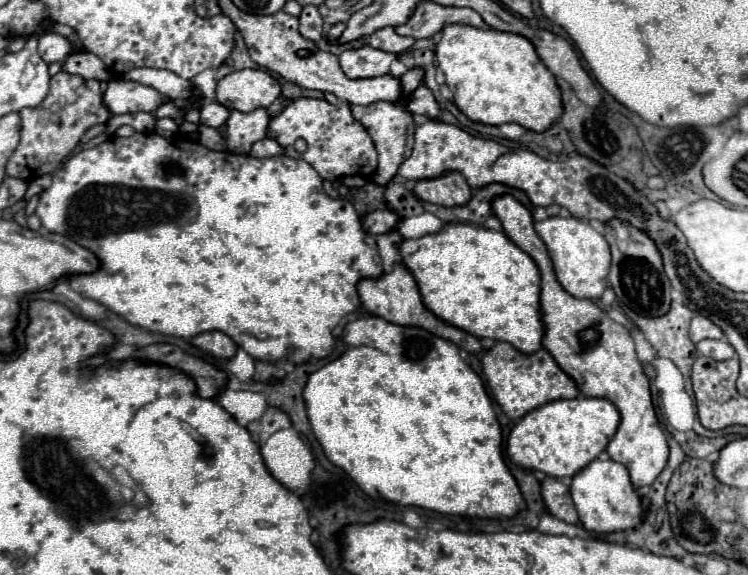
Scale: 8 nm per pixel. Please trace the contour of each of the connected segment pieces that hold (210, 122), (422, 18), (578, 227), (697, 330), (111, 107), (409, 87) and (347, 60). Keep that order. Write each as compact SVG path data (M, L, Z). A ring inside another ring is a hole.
M212 101L212 103L206 103L202 109L200 109L200 121L204 123L204 125L208 125L208 127L220 127L220 125L224 125L226 123L226 119L228 119L228 115L230 115L230 109L226 109L224 105L220 105L220 103L216 103L216 101Z
M424 1L416 7L416 11L408 23L396 27L396 33L398 35L410 35L414 39L434 37L436 33L442 31L442 27L446 23L462 23L462 25L472 25L478 29L490 29L474 9L444 7L444 5L438 5L432 1Z
M548 217L534 223L536 233L546 243L560 285L578 299L598 299L608 287L610 247L608 241L590 227L590 223L574 217Z
M694 315L692 325L690 325L690 339L692 343L698 343L702 339L722 339L724 333L720 327L716 327L710 319L704 315Z
M112 79L104 93L104 105L112 115L156 111L156 107L160 107L164 101L166 99L156 89L124 79Z
M410 69L406 75L402 75L400 77L400 81L402 81L402 87L404 87L404 93L408 95L408 93L412 93L418 85L420 85L420 81L424 79L424 71L422 69Z
M364 45L360 49L346 49L340 55L340 67L352 79L378 77L390 73L390 63L394 59L396 59L394 53Z

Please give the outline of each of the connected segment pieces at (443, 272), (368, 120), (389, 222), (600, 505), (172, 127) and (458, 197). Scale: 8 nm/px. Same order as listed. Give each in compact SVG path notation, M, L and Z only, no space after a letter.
M448 223L448 227L436 235L402 241L398 249L402 263L414 273L418 281L424 305L434 315L476 337L490 337L494 341L512 343L512 347L524 351L524 355L532 355L532 351L542 347L544 323L540 309L540 271L534 259L518 245L514 245L506 233L468 223Z
M378 101L366 107L360 105L350 105L350 111L354 115L356 121L360 121L364 125L364 129L368 131L368 135L372 137L376 151L378 151L378 169L374 173L374 183L378 185L388 185L392 181L392 177L396 175L398 167L408 159L408 155L412 153L412 145L414 145L414 119L412 115L404 109L404 101L400 103L386 103L386 101Z
M378 209L378 211L372 211L364 217L362 221L362 227L364 231L368 231L370 235L380 235L380 233L390 233L396 229L400 221L400 215L390 211L390 209Z
M594 459L582 471L578 471L570 483L570 495L582 525L594 533L614 533L634 529L644 515L642 501L636 489L632 487L628 469L612 459L608 461Z
M160 119L160 121L156 123L156 133L158 133L158 135L172 137L176 131L178 131L178 125L176 125L174 119Z
M446 173L436 179L418 181L414 193L428 203L436 203L442 207L456 207L460 203L468 203L472 199L472 189L460 173Z

